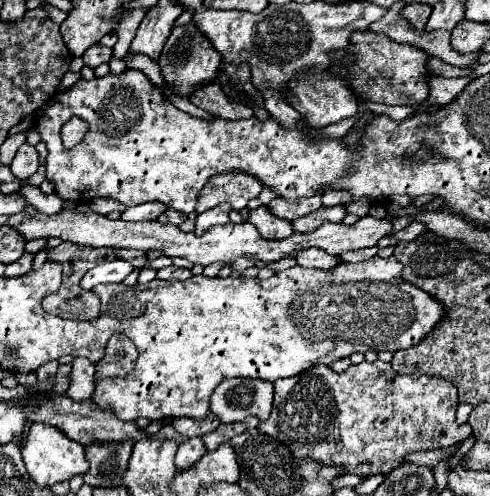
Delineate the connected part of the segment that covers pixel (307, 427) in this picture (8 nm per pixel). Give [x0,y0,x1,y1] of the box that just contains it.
[258,361,472,475]

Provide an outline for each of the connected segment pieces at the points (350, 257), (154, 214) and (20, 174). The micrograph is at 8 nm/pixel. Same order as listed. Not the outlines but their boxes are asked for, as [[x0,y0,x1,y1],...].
[[340,245,379,263],[121,203,166,221],[10,143,38,181]]

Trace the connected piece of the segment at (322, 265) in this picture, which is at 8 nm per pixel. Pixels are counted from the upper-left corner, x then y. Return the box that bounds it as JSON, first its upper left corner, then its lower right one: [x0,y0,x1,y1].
[296,247,340,269]

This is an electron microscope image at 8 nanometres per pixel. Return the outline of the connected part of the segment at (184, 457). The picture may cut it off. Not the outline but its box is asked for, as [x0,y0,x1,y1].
[176,439,206,471]

